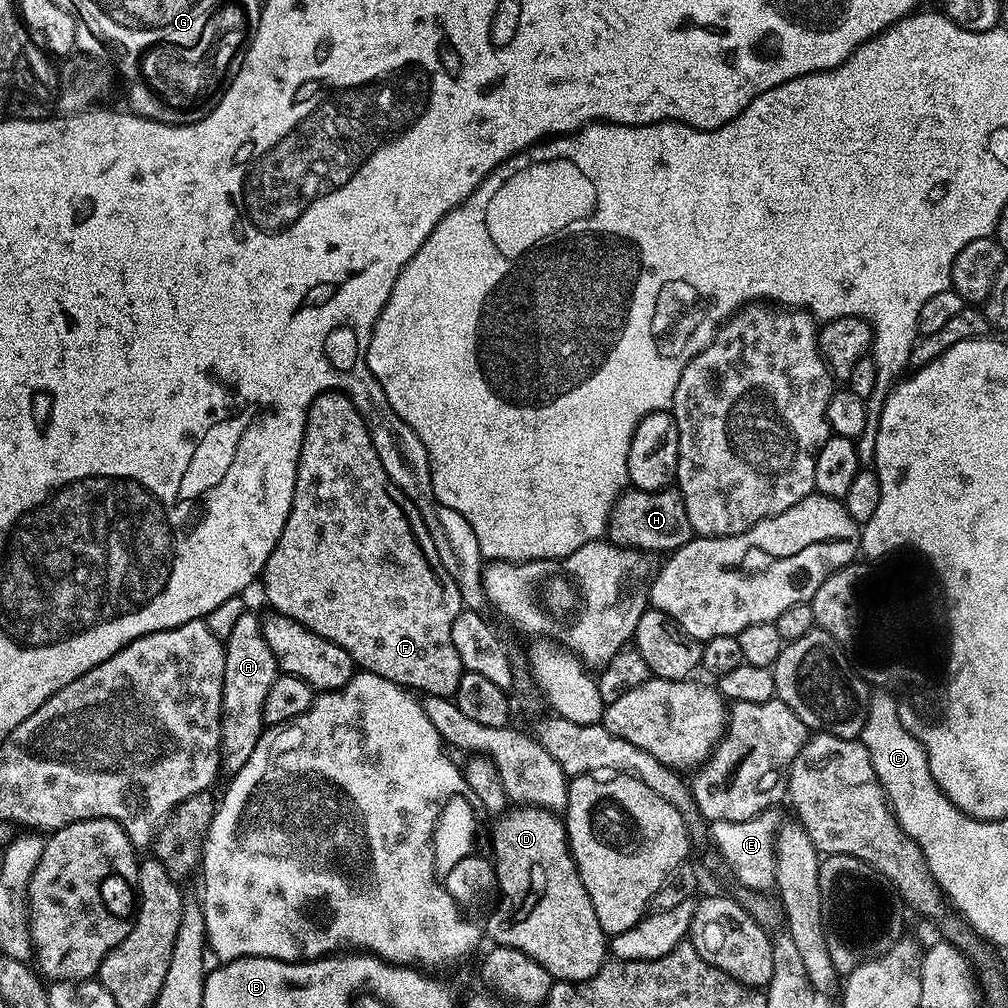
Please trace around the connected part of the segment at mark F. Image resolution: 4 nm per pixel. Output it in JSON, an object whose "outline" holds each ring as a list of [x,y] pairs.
{"outline":[[[323,392],[321,396],[314,398],[314,402],[308,407],[296,471],[292,509],[286,518],[286,526],[282,526],[282,534],[264,567],[262,584],[263,580],[264,596],[272,603],[270,606],[272,612],[280,612],[286,618],[306,626],[306,630],[314,630],[314,634],[334,642],[334,646],[342,646],[342,650],[350,654],[352,663],[357,669],[373,672],[420,694],[455,697],[458,682],[465,670],[462,666],[462,658],[458,658],[458,650],[454,650],[452,631],[454,618],[458,618],[458,614],[465,611],[464,599],[454,578],[450,578],[449,572],[442,567],[442,561],[438,559],[438,550],[434,550],[434,541],[430,539],[430,530],[426,530],[426,522],[422,514],[416,509],[414,502],[410,502],[410,498],[406,498],[406,494],[402,494],[402,490],[398,490],[398,486],[390,482],[360,409],[354,406],[351,396],[343,392]]]}

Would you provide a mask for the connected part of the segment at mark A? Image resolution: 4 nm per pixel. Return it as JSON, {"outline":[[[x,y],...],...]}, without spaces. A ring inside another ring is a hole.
{"outline":[[[245,610],[242,618],[238,618],[223,646],[226,670],[220,707],[220,763],[223,771],[231,774],[246,766],[246,758],[250,758],[254,746],[258,746],[258,738],[264,733],[266,696],[270,694],[270,686],[274,686],[278,669],[270,646],[266,646],[264,621],[252,610]]]}

